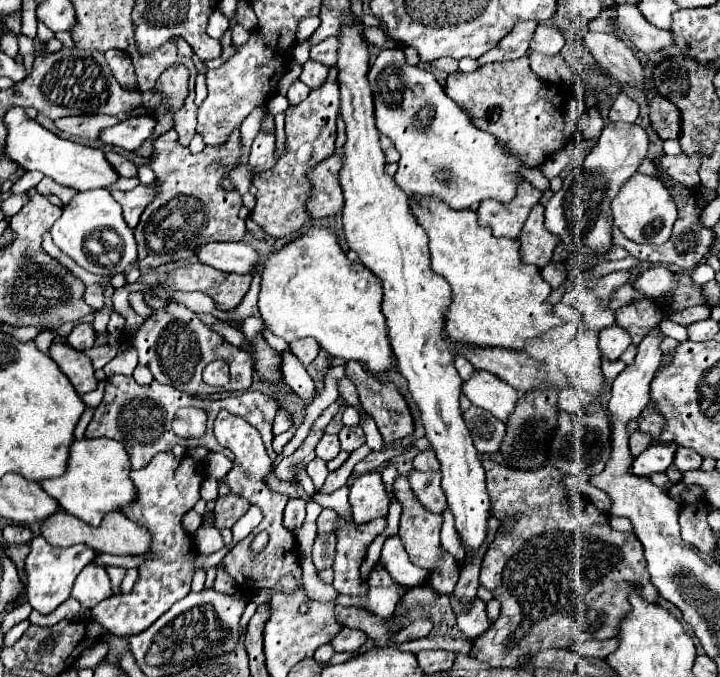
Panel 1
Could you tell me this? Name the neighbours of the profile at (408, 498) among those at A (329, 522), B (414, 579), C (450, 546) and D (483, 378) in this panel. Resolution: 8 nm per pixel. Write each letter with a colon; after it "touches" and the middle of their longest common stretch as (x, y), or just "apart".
A: apart
B: touches (409, 556)
C: touches (439, 534)
D: apart

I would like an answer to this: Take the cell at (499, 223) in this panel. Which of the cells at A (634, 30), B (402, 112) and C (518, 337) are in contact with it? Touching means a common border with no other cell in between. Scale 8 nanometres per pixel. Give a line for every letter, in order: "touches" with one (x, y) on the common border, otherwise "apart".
A: apart
B: touches (500, 201)
C: touches (492, 231)

